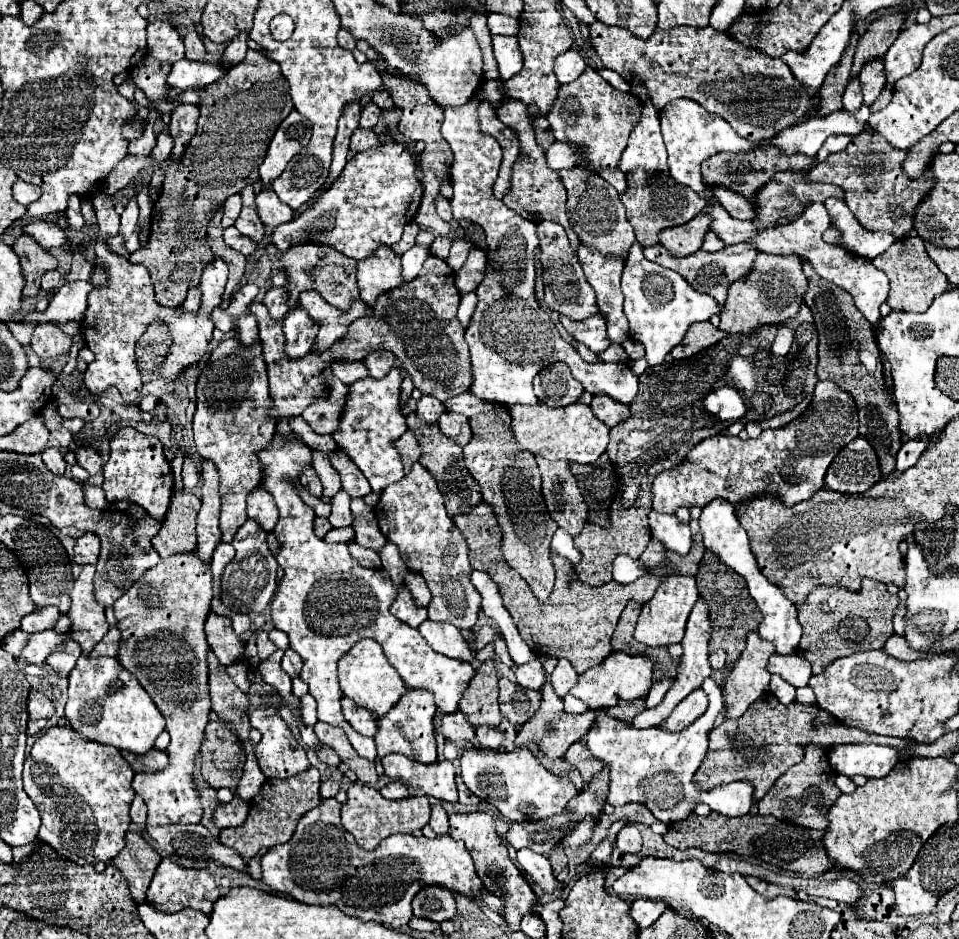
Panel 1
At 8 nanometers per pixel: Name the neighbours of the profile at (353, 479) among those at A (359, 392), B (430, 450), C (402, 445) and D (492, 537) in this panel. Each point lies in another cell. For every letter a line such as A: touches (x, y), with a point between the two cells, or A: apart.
A: touches (357, 468)
B: apart
C: apart
D: apart

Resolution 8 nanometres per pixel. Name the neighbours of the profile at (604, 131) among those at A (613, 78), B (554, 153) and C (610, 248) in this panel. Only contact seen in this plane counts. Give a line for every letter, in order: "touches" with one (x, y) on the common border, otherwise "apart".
A: touches (610, 84)
B: touches (574, 145)
C: touches (587, 168)

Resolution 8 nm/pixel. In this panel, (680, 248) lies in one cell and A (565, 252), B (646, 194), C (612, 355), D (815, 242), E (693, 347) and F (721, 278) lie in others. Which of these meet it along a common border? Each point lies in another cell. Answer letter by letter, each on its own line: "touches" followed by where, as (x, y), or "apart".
A: apart
B: touches (677, 225)
C: apart
D: touches (710, 219)
E: apart
F: touches (674, 254)

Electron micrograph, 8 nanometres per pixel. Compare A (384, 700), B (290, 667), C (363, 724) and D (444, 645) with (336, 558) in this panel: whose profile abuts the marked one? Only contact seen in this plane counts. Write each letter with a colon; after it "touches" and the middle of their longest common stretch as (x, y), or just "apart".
A: touches (383, 654)
B: touches (299, 656)
C: touches (349, 722)
D: touches (431, 646)

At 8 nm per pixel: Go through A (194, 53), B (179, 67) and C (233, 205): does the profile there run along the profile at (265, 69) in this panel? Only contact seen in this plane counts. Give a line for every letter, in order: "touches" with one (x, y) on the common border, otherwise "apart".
A: apart
B: touches (214, 82)
C: touches (230, 196)

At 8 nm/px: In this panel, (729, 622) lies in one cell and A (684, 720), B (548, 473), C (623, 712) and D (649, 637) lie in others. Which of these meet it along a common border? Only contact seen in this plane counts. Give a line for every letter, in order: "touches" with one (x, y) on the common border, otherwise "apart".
A: apart
B: apart
C: apart
D: touches (697, 585)

